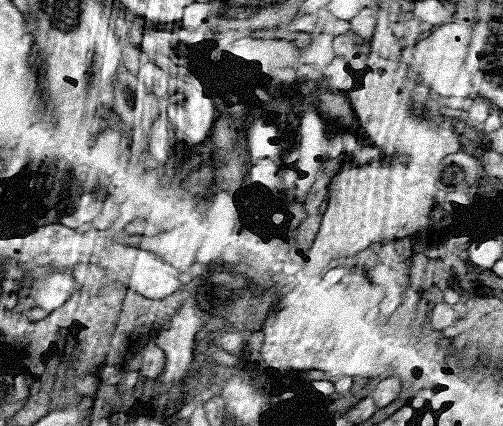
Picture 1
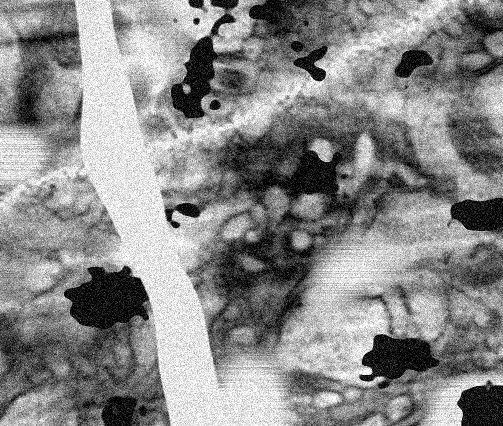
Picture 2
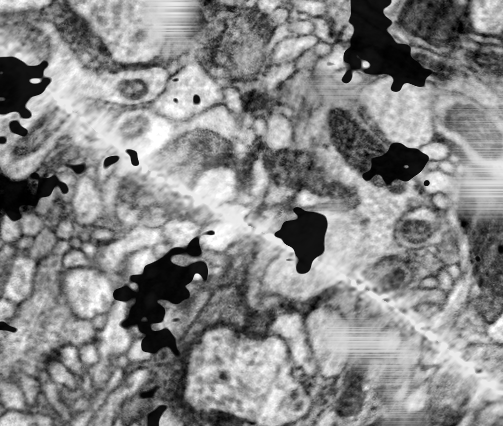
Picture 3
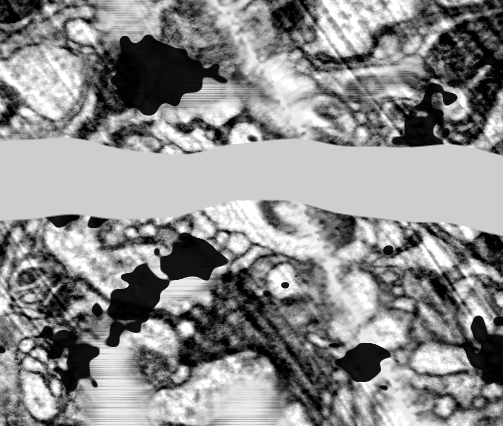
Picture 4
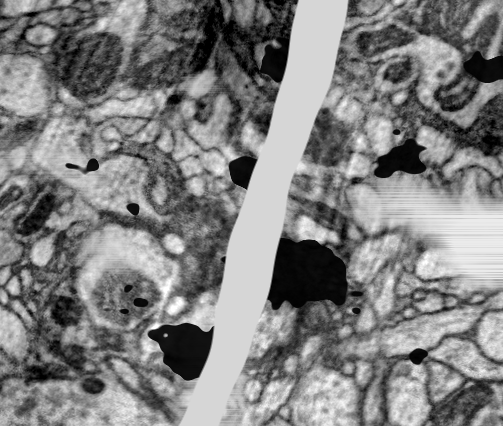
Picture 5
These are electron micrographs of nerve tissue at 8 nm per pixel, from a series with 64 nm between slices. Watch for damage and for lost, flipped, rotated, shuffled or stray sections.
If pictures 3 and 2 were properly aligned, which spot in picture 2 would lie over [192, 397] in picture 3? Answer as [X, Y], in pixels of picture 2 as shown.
[285, 358]

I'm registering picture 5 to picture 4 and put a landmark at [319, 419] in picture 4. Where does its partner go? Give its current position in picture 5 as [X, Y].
[339, 349]

